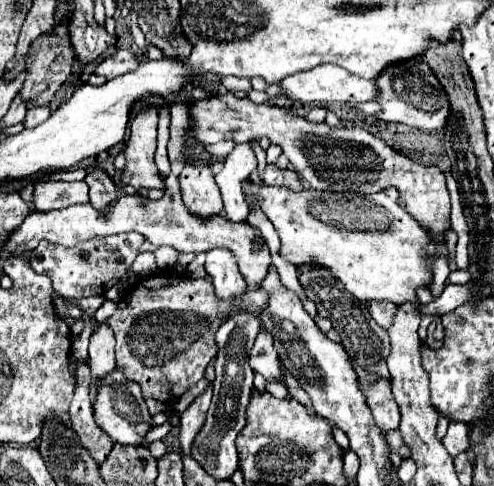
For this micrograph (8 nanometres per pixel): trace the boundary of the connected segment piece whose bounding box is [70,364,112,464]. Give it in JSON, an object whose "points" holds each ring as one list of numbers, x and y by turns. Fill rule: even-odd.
{"points":[[88,364,80,366,76,370,76,376,78,376,80,386,76,386,74,400,70,404,72,426,78,436,78,442,90,452,90,456,94,458,96,464,102,464,112,450,112,442,110,442,110,438,106,438,106,432,98,428,98,424,94,422,94,416,92,416,92,406,90,406,90,398,88,398,88,390,90,390]]}

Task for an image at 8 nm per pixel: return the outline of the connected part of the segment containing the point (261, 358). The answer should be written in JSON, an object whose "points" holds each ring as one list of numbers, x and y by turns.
{"points":[[260,332,252,350,250,350,250,368,264,378,270,376,276,382,284,384,284,372,282,372,282,360,274,348,274,338,268,332]]}

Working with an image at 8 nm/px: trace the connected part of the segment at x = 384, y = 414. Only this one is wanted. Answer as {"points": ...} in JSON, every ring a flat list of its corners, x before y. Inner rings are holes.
{"points":[[378,378,374,384,360,384,362,394,366,396,366,404,372,410,374,424,382,430,382,436,390,430,398,430,400,424,400,408,392,396,390,378]]}

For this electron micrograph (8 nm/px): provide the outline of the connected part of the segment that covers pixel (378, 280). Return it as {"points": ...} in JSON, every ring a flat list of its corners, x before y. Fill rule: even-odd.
{"points":[[242,182,244,198,248,204,258,200,260,210,274,224,280,236,280,254,284,260,294,264,298,270,304,264,314,264,330,270,330,274,344,284,362,302,366,300,390,300,394,304,414,302,416,288,430,284,430,260,422,254,422,248,430,242,428,234,406,214,398,204,398,192,386,188,382,192,360,196,360,194,336,194,336,192,316,192,312,188,294,192,290,188,264,188,256,182]]}

